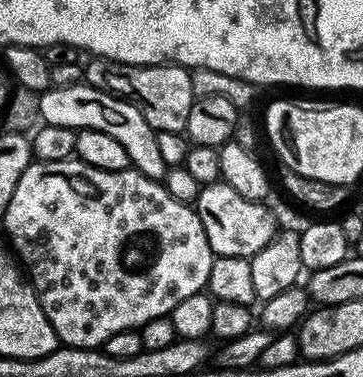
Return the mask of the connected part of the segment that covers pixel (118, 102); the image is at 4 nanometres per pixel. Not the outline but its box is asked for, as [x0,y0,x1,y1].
[41,81,169,180]

